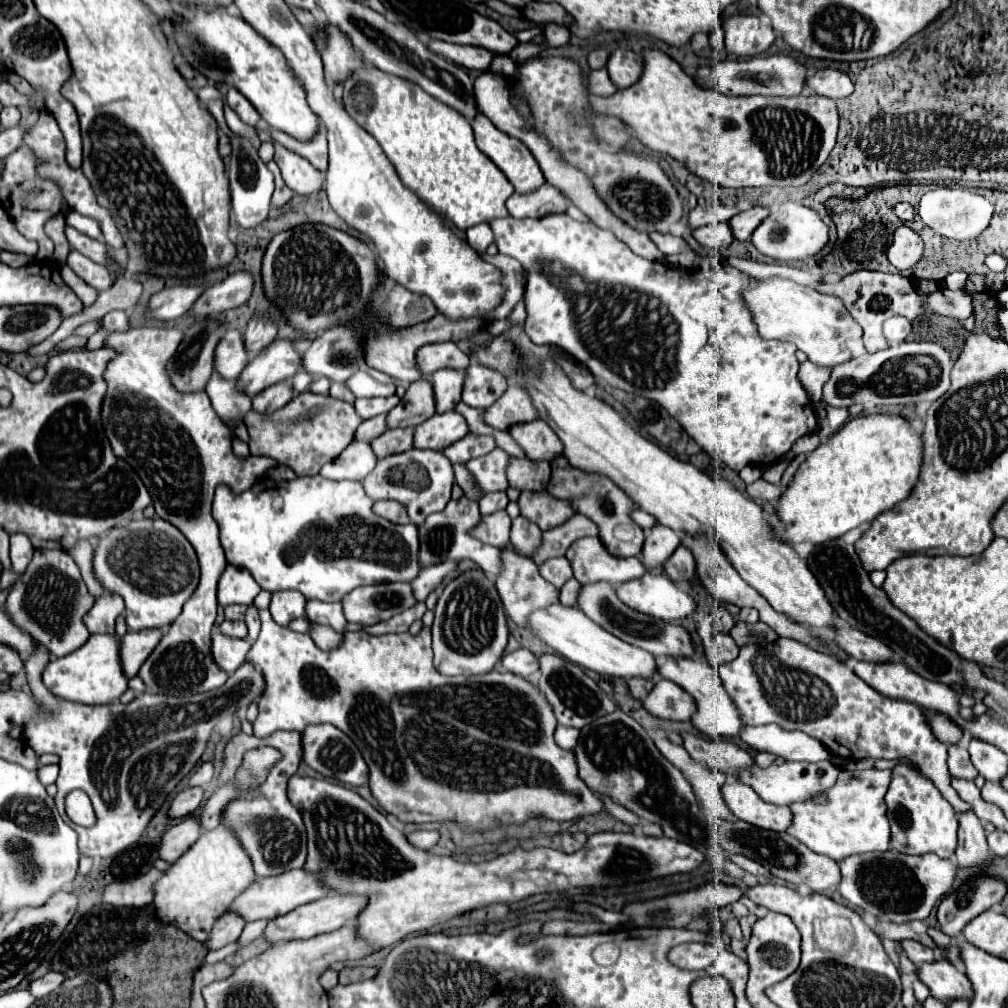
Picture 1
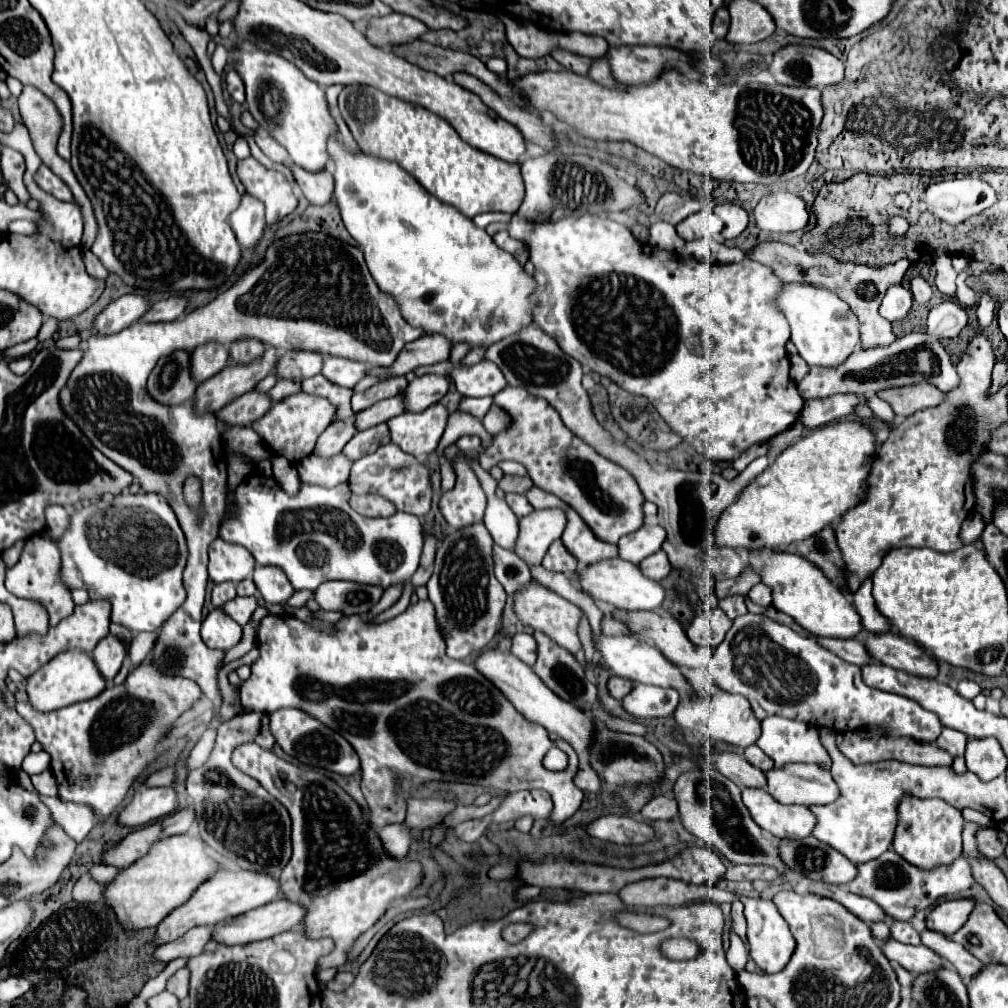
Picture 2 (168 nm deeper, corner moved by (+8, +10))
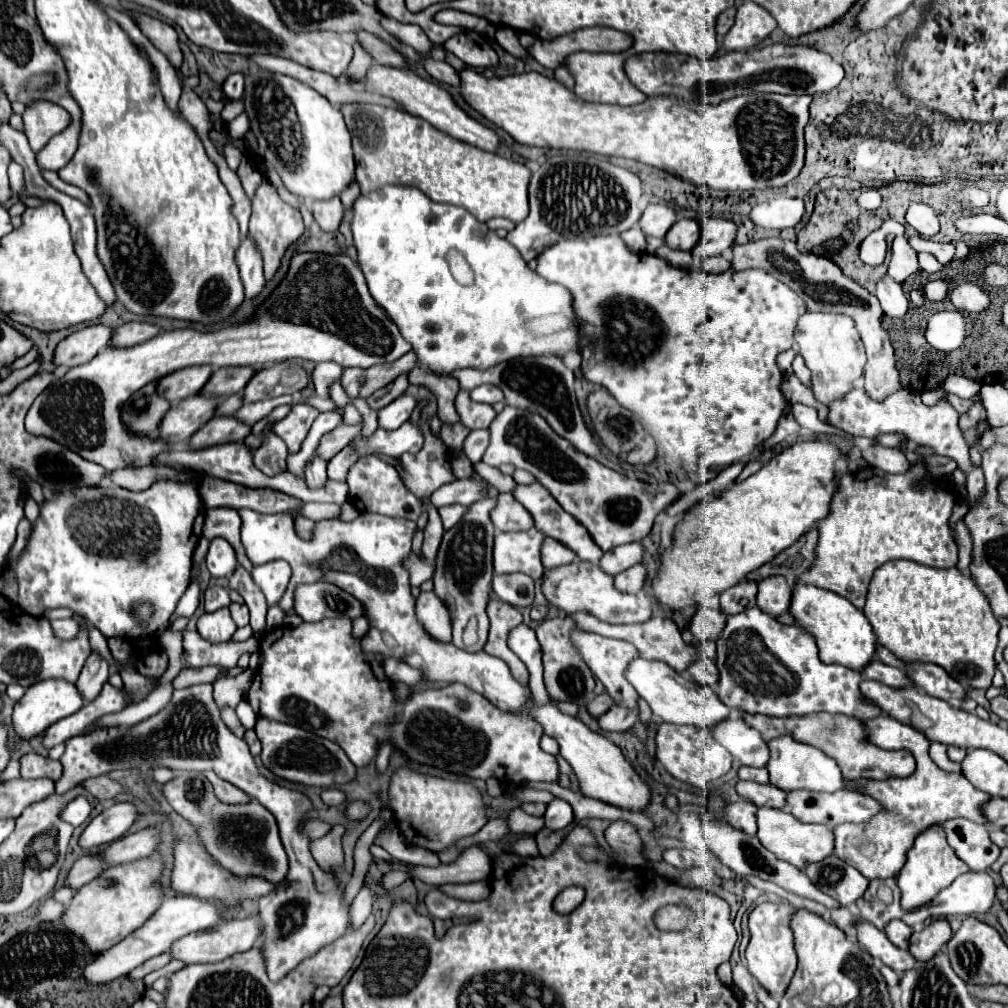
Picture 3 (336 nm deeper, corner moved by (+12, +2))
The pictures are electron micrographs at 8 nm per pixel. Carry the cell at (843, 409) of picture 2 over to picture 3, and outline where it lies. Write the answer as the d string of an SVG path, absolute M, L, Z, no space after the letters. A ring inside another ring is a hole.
M853 388L841 400L835 400L829 404L827 424L833 428L839 428L851 436L865 436L865 438L873 438L873 436L887 434L887 432L901 432L911 442L915 442L919 446L927 446L927 448L935 450L935 454L945 454L945 456L953 458L959 464L959 468L967 472L967 506L973 508L985 496L985 478L983 478L981 468L971 466L969 446L961 436L957 418L959 418L957 410L953 406L949 406L947 402L941 400L935 406L925 406L921 402L919 394L913 390L907 390L907 388L895 392L893 396L885 398L883 402L871 400L863 388Z

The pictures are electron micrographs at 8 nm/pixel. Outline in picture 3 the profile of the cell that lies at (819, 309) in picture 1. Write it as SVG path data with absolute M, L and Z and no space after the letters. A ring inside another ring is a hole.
M805 312L795 326L795 344L805 360L805 366L813 374L813 394L821 404L829 404L839 396L845 396L853 388L853 382L863 376L865 348L855 328L855 322L845 314L831 312Z

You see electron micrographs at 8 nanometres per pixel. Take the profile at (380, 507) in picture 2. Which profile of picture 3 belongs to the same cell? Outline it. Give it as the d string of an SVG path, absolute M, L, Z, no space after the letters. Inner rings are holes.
M305 504L301 512L303 512L303 516L319 522L319 520L329 520L329 518L339 518L341 506L337 506L337 504Z

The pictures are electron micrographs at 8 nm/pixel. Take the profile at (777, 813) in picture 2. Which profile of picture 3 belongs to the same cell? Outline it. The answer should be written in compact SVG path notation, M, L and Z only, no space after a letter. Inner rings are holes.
M759 808L757 810L757 838L777 858L787 860L789 864L797 866L799 870L803 870L805 864L823 860L825 856L833 854L831 828L825 828L821 824L799 822L795 816L791 816L785 810L779 810L779 808Z

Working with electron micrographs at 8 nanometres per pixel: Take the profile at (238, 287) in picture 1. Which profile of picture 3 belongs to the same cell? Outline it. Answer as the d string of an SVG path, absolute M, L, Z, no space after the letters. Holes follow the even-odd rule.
M127 322L117 328L117 336L113 336L111 344L141 344L141 340L149 340L159 334L159 326L151 322Z

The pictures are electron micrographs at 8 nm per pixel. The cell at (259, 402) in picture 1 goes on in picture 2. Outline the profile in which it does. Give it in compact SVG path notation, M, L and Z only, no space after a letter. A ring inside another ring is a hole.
M251 390L245 396L239 396L237 400L221 408L217 420L227 426L249 426L253 420L261 418L269 408L271 408L271 398L267 394Z

